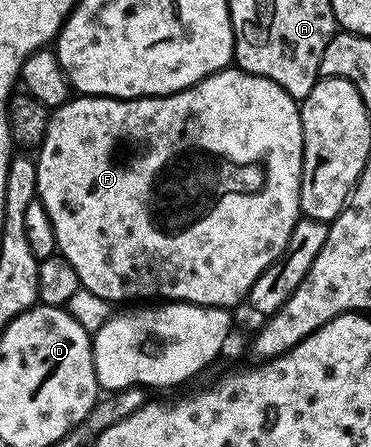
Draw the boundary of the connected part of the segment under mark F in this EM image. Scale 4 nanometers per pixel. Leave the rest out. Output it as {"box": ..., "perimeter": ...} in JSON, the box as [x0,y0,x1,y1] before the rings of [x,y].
{"box":[34,67,304,310],"perimeter":[[[235,67],[220,70],[219,73],[211,73],[208,77],[203,77],[197,85],[192,85],[189,89],[183,89],[177,93],[167,93],[165,97],[133,97],[131,99],[121,99],[118,97],[90,97],[87,95],[73,96],[65,105],[59,105],[58,108],[51,110],[44,142],[38,147],[34,160],[36,170],[38,171],[38,187],[36,196],[46,207],[46,215],[50,215],[50,223],[54,227],[56,236],[56,247],[59,256],[70,259],[70,264],[74,271],[78,271],[78,279],[83,288],[94,291],[102,299],[109,303],[116,301],[128,301],[124,303],[136,303],[139,297],[152,297],[148,299],[163,299],[165,302],[183,301],[189,305],[212,305],[215,309],[231,310],[232,305],[239,301],[243,302],[248,293],[254,287],[258,275],[274,263],[274,259],[286,247],[286,239],[290,239],[290,231],[294,231],[297,221],[302,214],[300,212],[300,172],[302,171],[302,159],[304,158],[304,140],[302,139],[302,123],[300,122],[300,106],[297,98],[291,97],[278,83],[274,83],[265,77],[259,77],[253,73],[247,73]]]}

